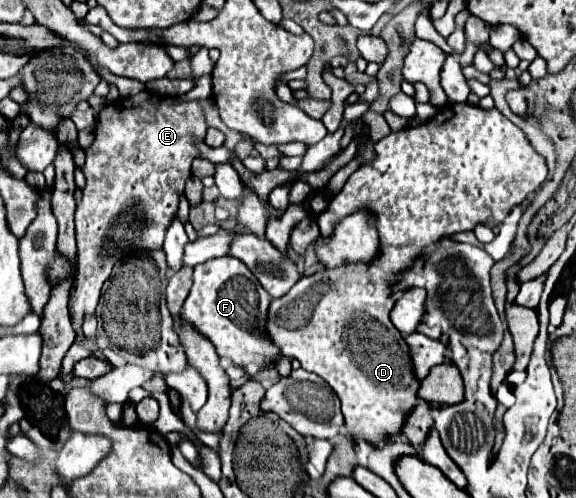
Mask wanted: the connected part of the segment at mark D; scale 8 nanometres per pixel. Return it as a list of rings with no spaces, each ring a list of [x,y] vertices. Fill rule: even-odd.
[[[447,103],[433,119],[429,119],[427,125],[407,127],[377,141],[373,161],[369,165],[361,165],[331,199],[327,211],[319,215],[317,225],[321,237],[331,237],[333,225],[337,225],[341,217],[355,213],[355,209],[367,209],[377,217],[379,255],[365,265],[339,265],[337,269],[325,269],[315,275],[301,277],[301,281],[287,295],[271,301],[267,333],[285,357],[297,359],[305,371],[325,379],[337,393],[341,399],[347,437],[351,441],[361,439],[375,447],[385,445],[389,437],[401,435],[405,417],[417,405],[417,389],[421,381],[415,377],[409,345],[405,345],[401,331],[393,327],[389,319],[395,305],[391,287],[399,283],[403,271],[413,267],[423,249],[439,239],[473,231],[477,225],[487,225],[493,229],[503,223],[507,213],[515,205],[521,205],[545,181],[545,177],[545,159],[531,147],[525,133],[501,111],[485,111],[469,103]]]

